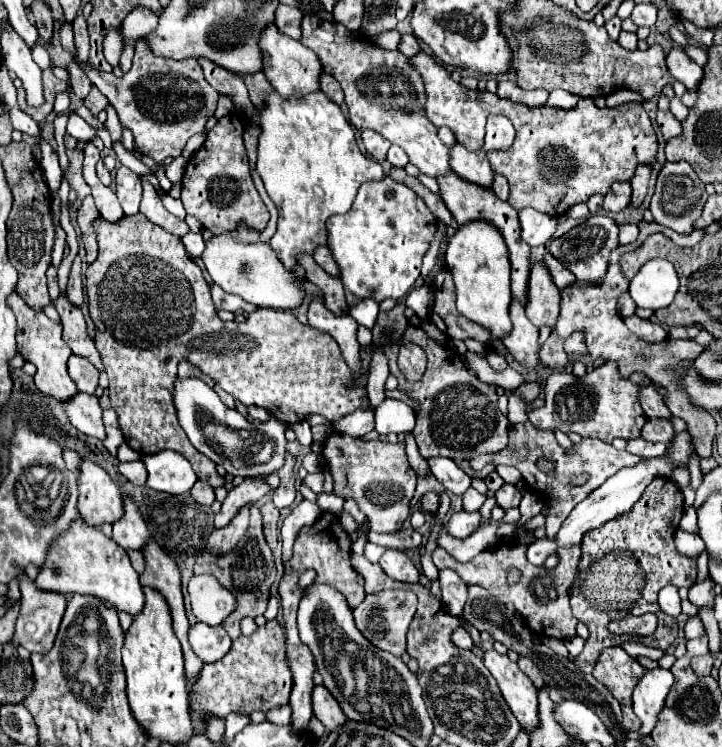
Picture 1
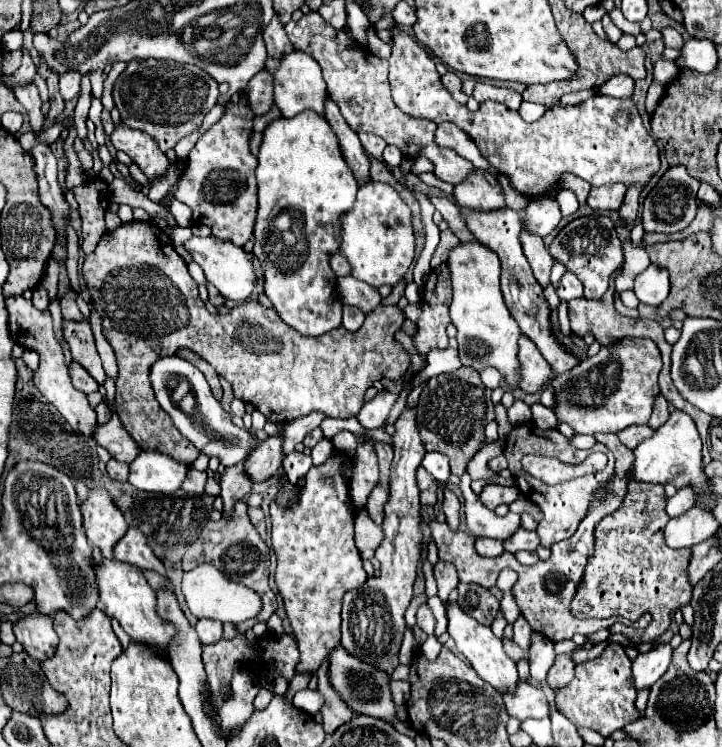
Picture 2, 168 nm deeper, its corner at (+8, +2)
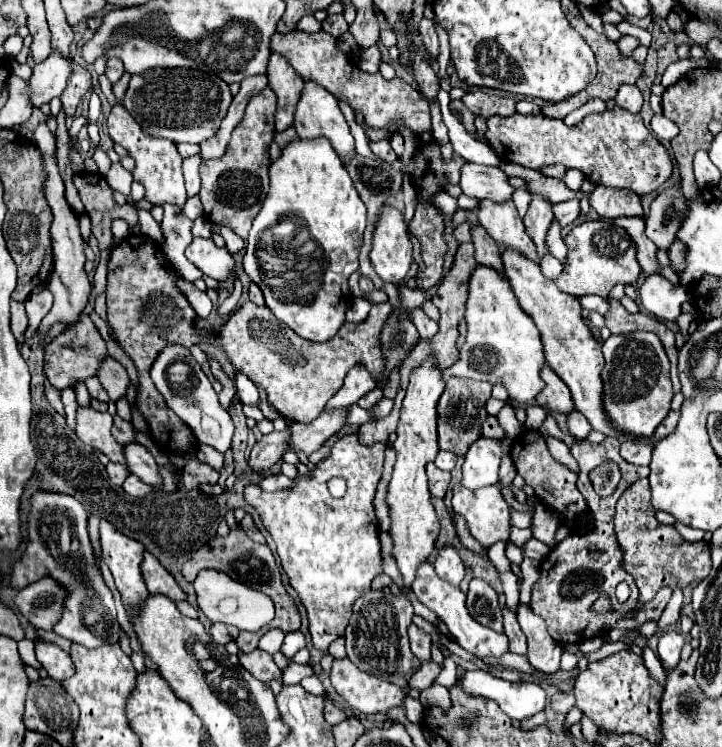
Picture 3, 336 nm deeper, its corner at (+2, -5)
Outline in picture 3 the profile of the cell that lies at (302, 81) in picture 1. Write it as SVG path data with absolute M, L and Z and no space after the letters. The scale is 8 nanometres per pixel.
M307 81L295 111L295 123L293 127L297 129L297 135L301 139L317 139L317 137L327 137L331 147L335 149L335 153L339 155L339 159L343 161L343 165L349 165L349 161L355 157L355 141L353 135L349 131L349 125L335 101L335 97L331 93L327 93L327 89L323 89L321 85L315 85L313 81Z

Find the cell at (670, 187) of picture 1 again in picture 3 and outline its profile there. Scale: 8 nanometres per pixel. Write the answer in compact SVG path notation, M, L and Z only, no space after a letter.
M671 187L663 191L649 209L649 215L645 217L647 223L647 237L663 251L671 247L675 241L675 233L679 231L679 225L687 213L687 203L683 199L681 187Z

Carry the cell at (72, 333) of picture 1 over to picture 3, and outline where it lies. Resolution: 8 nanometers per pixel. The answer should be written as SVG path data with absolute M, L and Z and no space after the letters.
M109 357L109 361L103 361L103 365L99 367L99 375L97 377L101 379L101 383L107 389L107 393L109 393L113 403L127 395L129 375L127 375L125 367L121 363L117 363L115 359Z

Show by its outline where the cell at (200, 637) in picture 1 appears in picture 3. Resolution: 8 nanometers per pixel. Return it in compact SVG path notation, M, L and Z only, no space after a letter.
M213 623L211 625L211 637L219 645L235 641L237 635L239 635L239 629L235 629L233 625L227 625L227 623Z

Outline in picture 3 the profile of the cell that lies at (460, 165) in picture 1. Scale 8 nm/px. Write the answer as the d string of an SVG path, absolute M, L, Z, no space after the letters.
M481 201L479 221L503 249L517 251L523 257L529 257L531 261L539 263L535 245L531 245L531 237L527 237L525 225L517 215L513 201L507 201L507 203Z

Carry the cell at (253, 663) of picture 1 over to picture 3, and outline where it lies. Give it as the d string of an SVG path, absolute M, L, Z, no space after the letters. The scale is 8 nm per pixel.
M289 663L285 667L285 675L283 675L283 683L285 685L297 685L301 683L303 677L313 675L313 669L309 665L297 665L297 663Z

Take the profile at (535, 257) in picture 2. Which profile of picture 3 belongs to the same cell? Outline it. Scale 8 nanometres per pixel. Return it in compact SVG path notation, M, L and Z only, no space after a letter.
M533 195L533 201L529 205L529 211L527 215L523 217L523 223L527 227L527 235L533 239L533 243L537 245L537 253L539 257L543 257L547 253L547 247L545 247L545 235L549 231L549 225L551 225L551 219L553 219L553 203L547 199L547 197L541 197L541 195Z

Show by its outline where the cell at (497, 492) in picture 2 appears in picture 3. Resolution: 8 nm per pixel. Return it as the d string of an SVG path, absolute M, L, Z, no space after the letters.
M457 483L453 487L453 511L457 515L461 515L467 521L467 529L469 533L483 545L483 547L491 547L497 541L509 541L509 531L511 531L511 509L505 503L501 491L497 485L491 487L481 487L481 489L467 489L461 483Z

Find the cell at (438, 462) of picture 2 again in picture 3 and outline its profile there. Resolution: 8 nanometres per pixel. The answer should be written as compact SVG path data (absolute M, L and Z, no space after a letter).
M439 451L437 459L435 459L435 465L439 465L439 469L443 469L443 471L451 471L455 467L455 463L457 463L457 457L451 451Z

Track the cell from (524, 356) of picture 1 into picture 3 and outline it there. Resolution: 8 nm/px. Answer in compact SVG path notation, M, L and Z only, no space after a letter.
M545 367L541 371L541 377L545 381L545 389L537 395L537 403L553 413L569 415L575 411L569 387L551 371L551 367Z

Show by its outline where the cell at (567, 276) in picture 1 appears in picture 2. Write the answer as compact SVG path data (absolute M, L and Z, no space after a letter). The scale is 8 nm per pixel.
M565 272L563 276L561 276L561 282L559 282L561 286L559 286L559 290L557 290L557 294L559 294L559 298L561 300L573 300L573 298L579 298L579 296L583 296L583 284L577 280L577 276L573 274L573 272Z

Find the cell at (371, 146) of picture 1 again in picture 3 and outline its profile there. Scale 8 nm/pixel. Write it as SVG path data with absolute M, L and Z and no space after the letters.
M383 139L383 141L371 141L369 147L371 147L371 151L373 151L375 157L379 157L379 159L383 159L387 163L395 163L397 161L397 153L391 149L391 145L389 145L387 139Z

